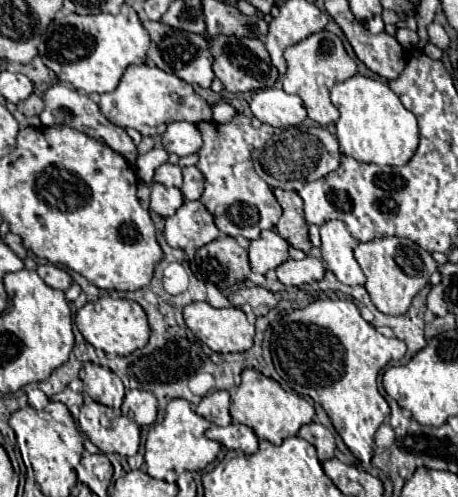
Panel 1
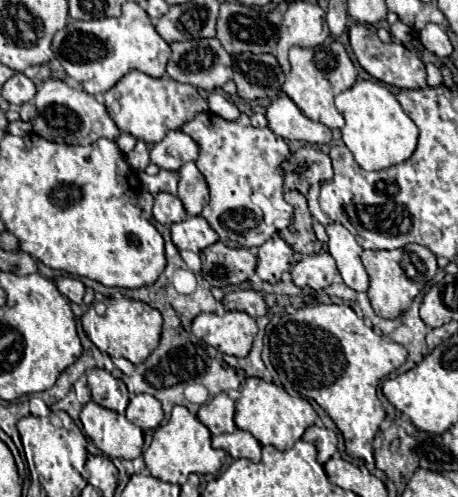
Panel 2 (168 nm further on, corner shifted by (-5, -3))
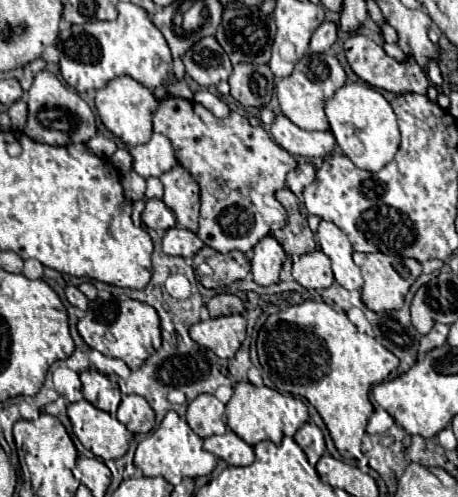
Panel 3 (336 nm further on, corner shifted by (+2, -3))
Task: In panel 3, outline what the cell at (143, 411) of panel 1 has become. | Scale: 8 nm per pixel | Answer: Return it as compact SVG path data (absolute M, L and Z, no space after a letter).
M125 395L121 399L117 419L131 433L149 433L155 425L155 411L149 407L147 399L141 399L141 395Z

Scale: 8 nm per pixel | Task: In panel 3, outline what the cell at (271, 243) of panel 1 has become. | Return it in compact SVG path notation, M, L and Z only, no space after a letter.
M267 235L263 237L255 249L253 249L253 259L251 259L251 273L255 277L257 285L273 285L279 281L279 271L285 261L285 251L277 243L275 237Z

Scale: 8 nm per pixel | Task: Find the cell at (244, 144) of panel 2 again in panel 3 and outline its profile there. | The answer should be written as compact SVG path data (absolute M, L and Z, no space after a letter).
M173 97L165 99L155 111L153 131L163 133L167 139L171 139L179 163L193 175L193 179L201 187L201 217L197 235L205 241L205 245L213 247L219 253L229 253L233 249L247 253L259 243L259 239L271 235L285 225L287 211L275 199L275 189L285 187L285 177L289 171L293 171L293 167L297 167L297 161L291 153L279 147L261 125L253 127L247 117L235 111L225 119L217 119L203 105L189 99Z

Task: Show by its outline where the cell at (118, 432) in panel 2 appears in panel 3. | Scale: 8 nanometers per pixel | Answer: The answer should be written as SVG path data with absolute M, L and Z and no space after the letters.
M77 401L67 407L73 433L77 439L93 451L93 455L105 459L119 459L127 453L131 433L127 427L109 413L93 407L89 401Z

